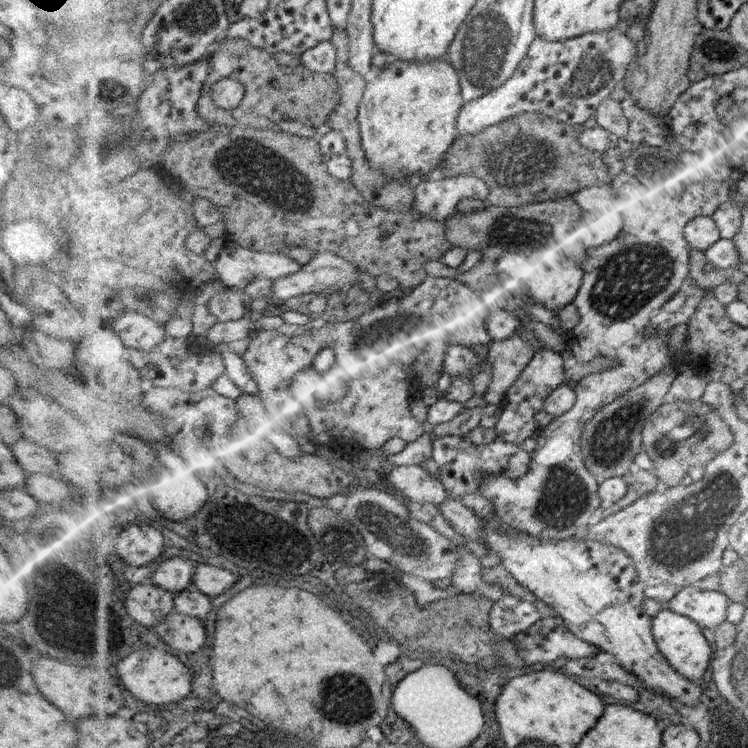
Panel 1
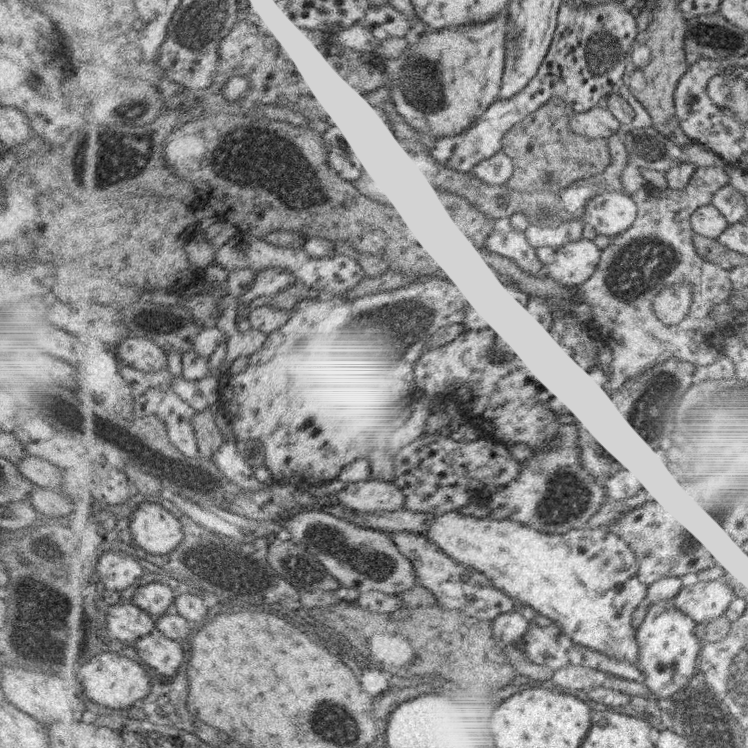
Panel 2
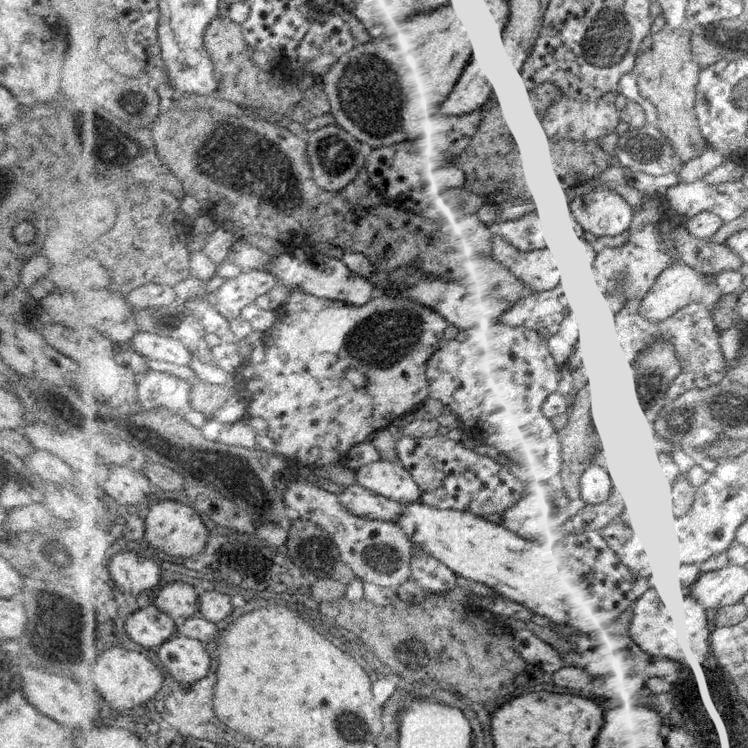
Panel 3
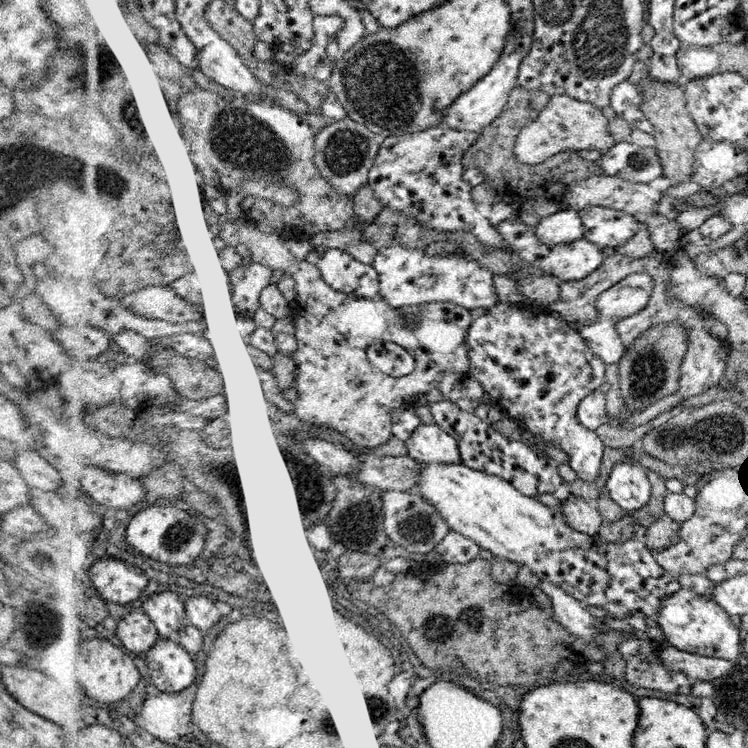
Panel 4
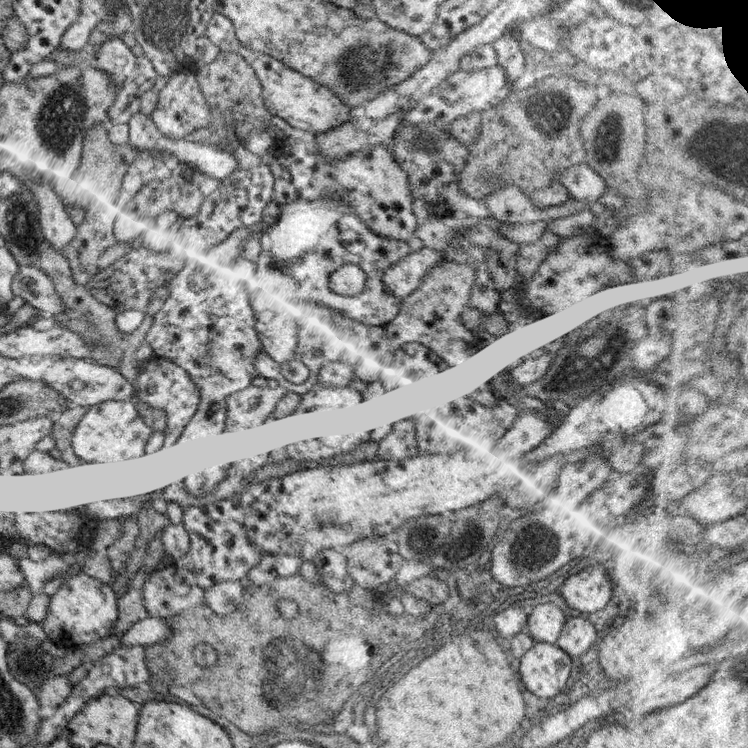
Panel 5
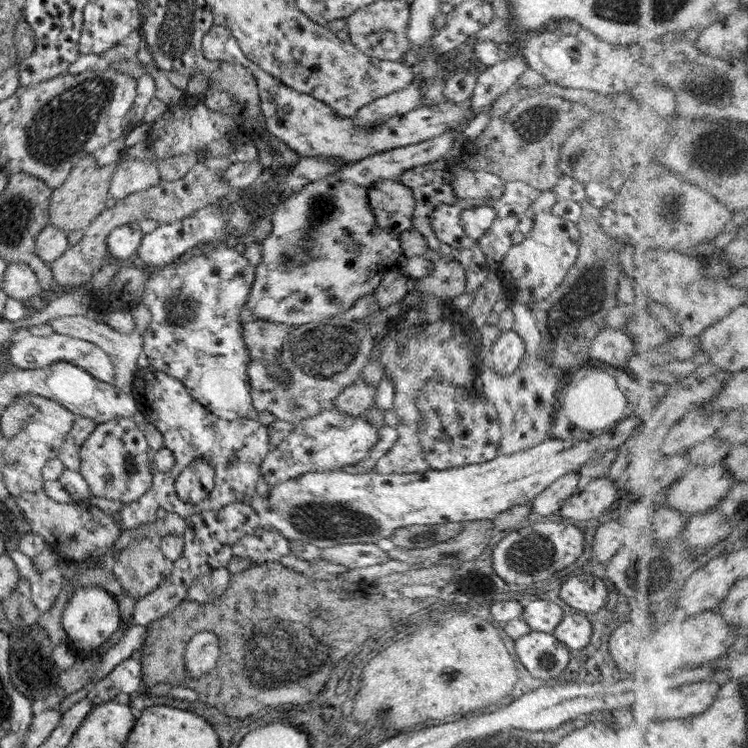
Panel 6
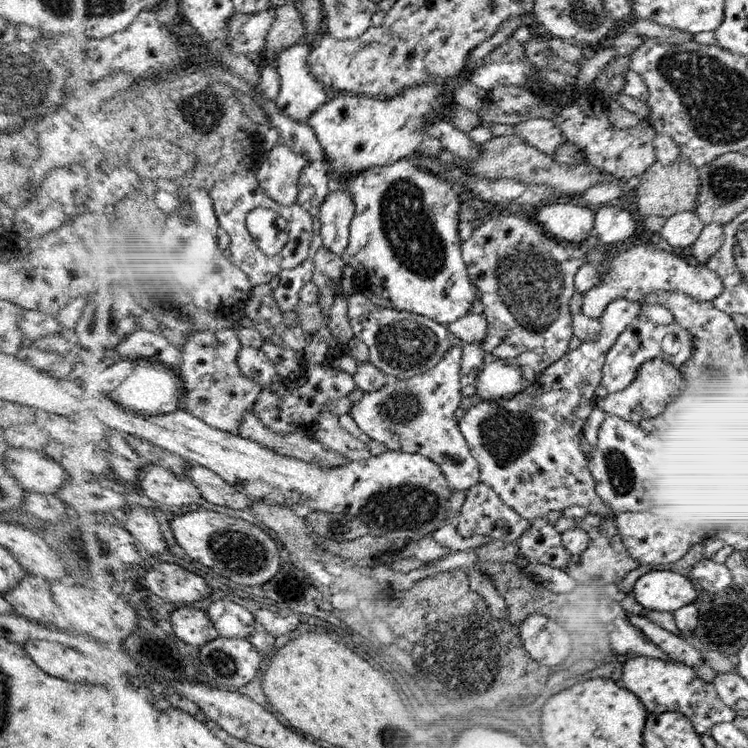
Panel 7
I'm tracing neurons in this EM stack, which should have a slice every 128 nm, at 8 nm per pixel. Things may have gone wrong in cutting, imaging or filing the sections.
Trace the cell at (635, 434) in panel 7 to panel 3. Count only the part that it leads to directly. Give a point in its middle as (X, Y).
(596, 485)

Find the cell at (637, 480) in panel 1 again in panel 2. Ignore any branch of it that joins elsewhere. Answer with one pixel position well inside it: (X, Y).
(680, 462)

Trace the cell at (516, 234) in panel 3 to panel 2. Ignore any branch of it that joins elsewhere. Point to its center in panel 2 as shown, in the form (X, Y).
(538, 236)

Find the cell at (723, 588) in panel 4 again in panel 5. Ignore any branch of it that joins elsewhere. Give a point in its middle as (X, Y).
(2, 575)

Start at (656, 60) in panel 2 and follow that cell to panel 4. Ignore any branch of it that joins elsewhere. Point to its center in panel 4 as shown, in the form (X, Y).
(677, 136)

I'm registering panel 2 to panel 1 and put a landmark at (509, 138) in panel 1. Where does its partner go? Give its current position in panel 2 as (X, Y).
(536, 126)

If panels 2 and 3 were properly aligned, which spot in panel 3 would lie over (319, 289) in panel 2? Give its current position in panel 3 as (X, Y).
(318, 298)

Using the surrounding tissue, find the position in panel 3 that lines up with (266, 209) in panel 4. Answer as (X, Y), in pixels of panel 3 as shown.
(244, 215)

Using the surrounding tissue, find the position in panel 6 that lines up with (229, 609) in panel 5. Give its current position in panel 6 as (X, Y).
(216, 600)

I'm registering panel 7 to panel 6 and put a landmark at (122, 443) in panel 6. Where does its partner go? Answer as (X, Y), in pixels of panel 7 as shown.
(619, 448)

